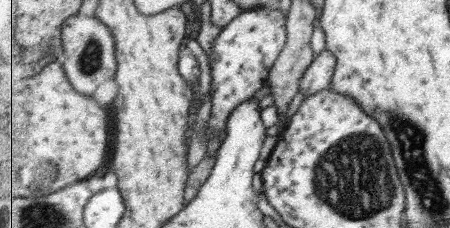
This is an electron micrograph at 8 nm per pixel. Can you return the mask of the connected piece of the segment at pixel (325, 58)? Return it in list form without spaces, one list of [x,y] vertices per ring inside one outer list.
[[[325,48],[316,55],[300,82],[300,91],[304,98],[330,88],[335,68],[337,68],[337,55],[333,51]]]

